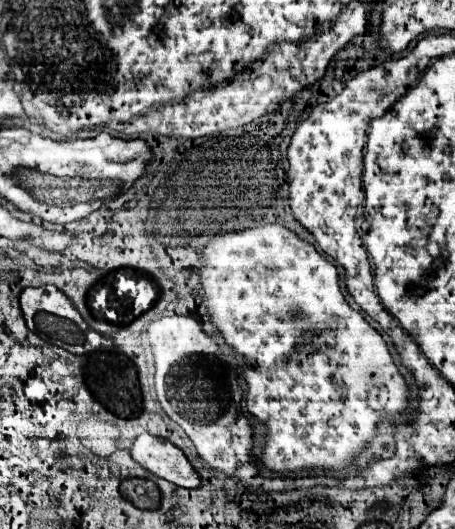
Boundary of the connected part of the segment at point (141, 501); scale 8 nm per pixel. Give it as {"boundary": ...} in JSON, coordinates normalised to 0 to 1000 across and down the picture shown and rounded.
{"boundary":[[[279,904],[266,911],[266,934],[310,964],[336,964],[341,930],[349,930],[345,915],[319,904]]]}

